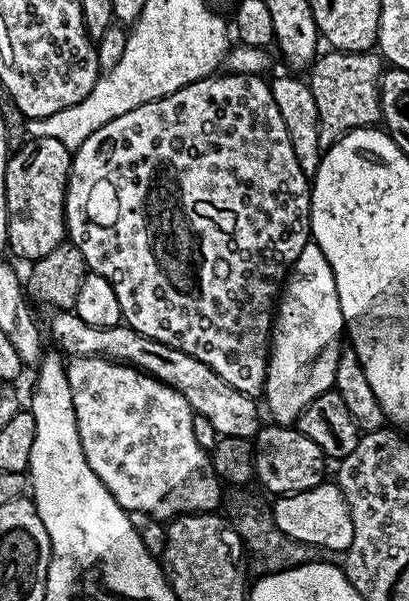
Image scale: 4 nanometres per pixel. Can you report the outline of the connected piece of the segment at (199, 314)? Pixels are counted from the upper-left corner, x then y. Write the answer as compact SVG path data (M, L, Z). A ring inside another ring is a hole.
M214 74L205 77L203 80L196 80L179 90L175 90L175 94L164 96L155 102L147 102L143 106L135 106L135 110L127 110L127 114L119 114L119 118L107 122L107 126L99 126L99 130L95 130L95 134L91 134L91 138L87 138L87 142L83 142L83 146L76 148L71 156L69 181L65 187L65 226L68 239L79 250L79 254L83 254L86 269L92 275L102 276L107 278L107 282L111 282L111 290L115 290L115 298L119 298L119 310L124 323L128 324L141 336L155 338L167 346L183 350L183 354L191 354L191 358L199 358L199 362L211 366L211 370L215 370L215 374L219 374L219 378L223 378L223 382L227 382L227 386L235 386L235 390L257 398L262 395L265 387L265 371L269 365L269 345L273 330L275 305L279 299L283 281L292 269L295 258L299 258L303 246L311 243L311 233L309 231L309 190L311 184L303 174L303 170L299 170L299 162L295 162L295 150L291 150L291 138L287 138L287 126L283 126L283 117L279 114L279 106L275 106L275 98L271 94L269 84L261 76L221 75Z

